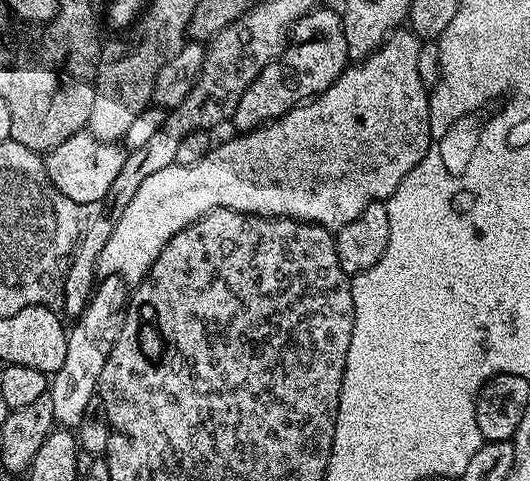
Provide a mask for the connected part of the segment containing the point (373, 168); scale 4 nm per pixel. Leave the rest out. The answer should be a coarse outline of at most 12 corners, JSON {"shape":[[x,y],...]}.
{"shape":[[421,38],[154,171],[96,260],[139,285],[215,209],[335,231],[432,145]]}

